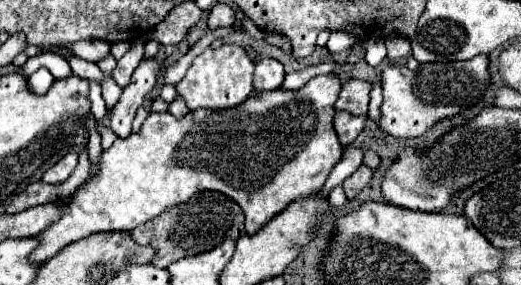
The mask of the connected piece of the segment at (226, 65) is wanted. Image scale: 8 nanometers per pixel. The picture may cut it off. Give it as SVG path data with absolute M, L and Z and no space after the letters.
M225 44L217 50L207 48L201 56L193 60L185 78L177 84L177 92L187 100L189 110L197 110L197 108L219 110L219 108L237 106L253 92L253 70L255 70L253 60L237 44Z

